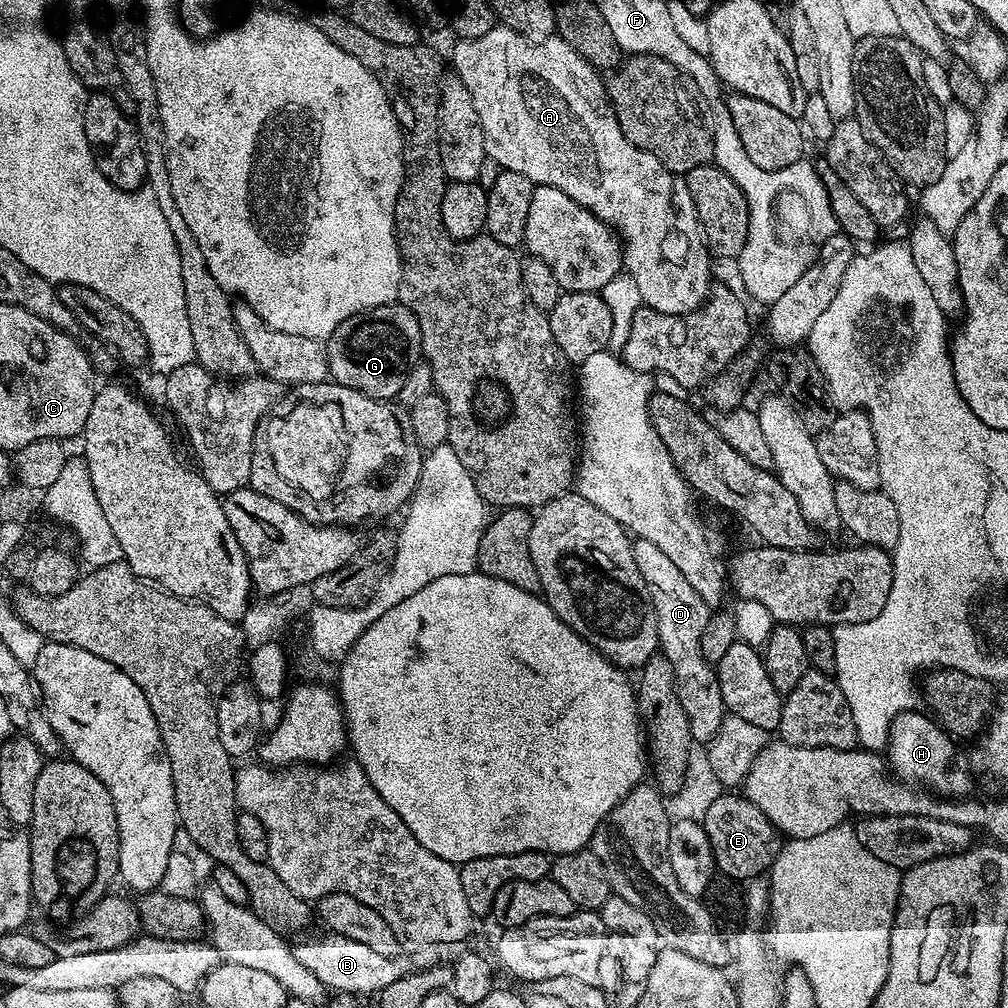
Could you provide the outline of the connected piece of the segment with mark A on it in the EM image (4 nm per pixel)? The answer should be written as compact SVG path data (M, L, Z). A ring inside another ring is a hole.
M497 26L482 34L482 38L457 39L455 43L452 64L456 67L455 75L470 90L470 98L474 98L474 110L478 110L482 122L485 156L498 162L503 171L526 174L533 185L554 186L562 194L570 194L578 206L590 210L590 214L613 229L620 237L623 267L638 286L647 307L668 316L685 316L701 307L710 295L714 277L708 269L710 253L698 242L694 231L693 213L687 203L676 204L671 170L662 166L654 154L636 148L618 126L601 73L566 41L528 40L513 28Z

